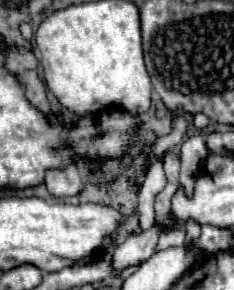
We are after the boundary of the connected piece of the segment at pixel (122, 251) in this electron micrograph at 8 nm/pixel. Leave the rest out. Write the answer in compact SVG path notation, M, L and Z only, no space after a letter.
M155 226L153 230L141 232L137 236L129 236L121 246L115 248L113 266L115 268L125 268L129 264L139 264L139 262L145 262L147 258L151 258L155 254L157 236L161 232L167 232L167 230L161 228L161 226Z

